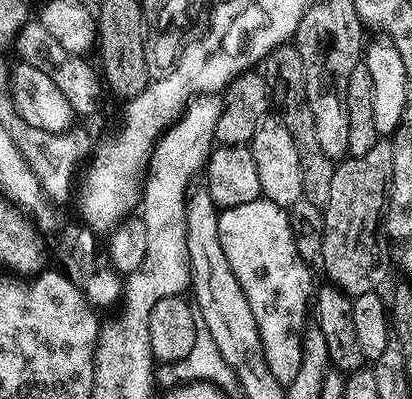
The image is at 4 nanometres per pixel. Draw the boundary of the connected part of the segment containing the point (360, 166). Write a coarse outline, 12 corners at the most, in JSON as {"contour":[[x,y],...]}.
{"contour":[[394,149],[334,166],[323,274],[350,297],[383,288],[378,220]]}

